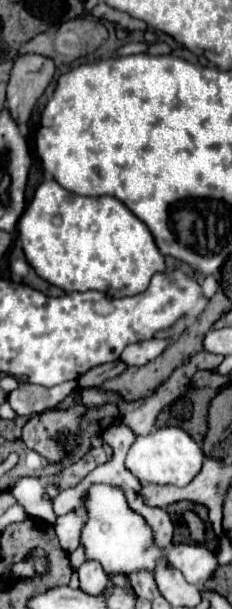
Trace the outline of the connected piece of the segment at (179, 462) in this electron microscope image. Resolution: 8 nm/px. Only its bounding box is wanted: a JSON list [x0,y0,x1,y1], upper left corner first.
[126,427,204,487]

